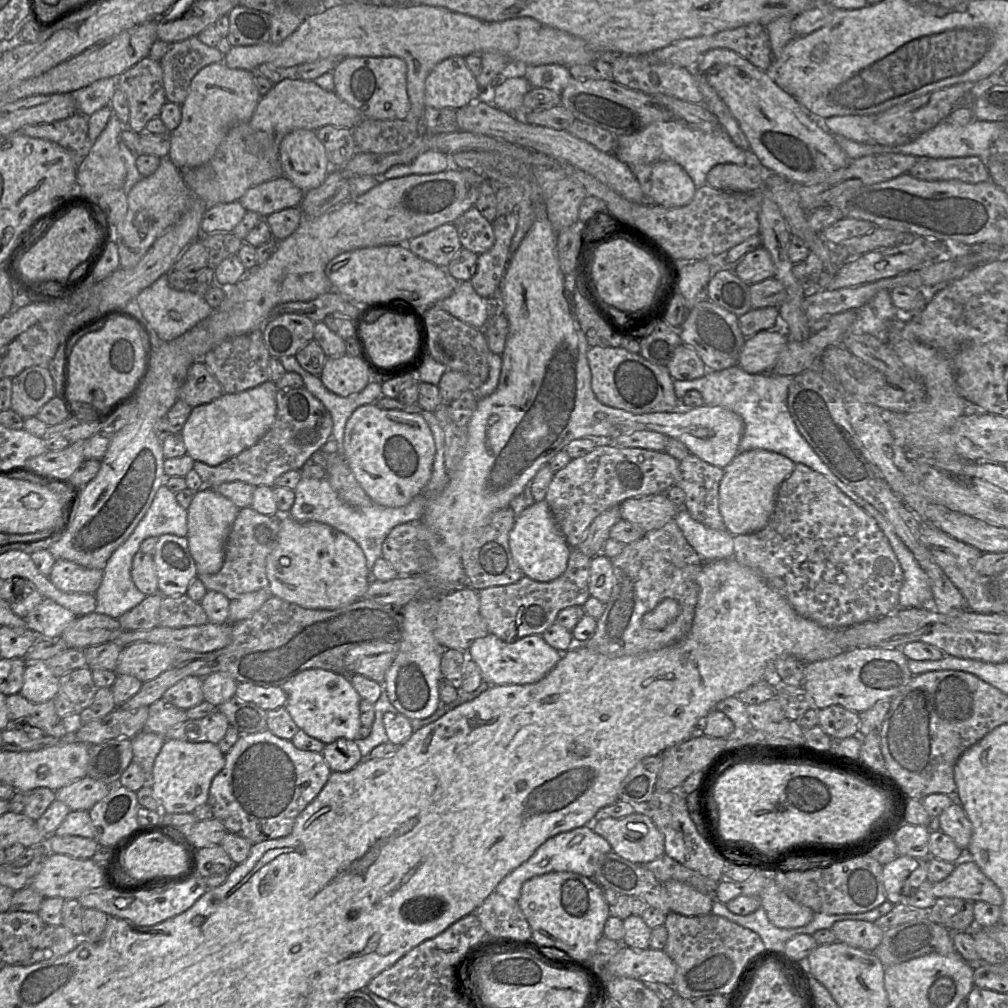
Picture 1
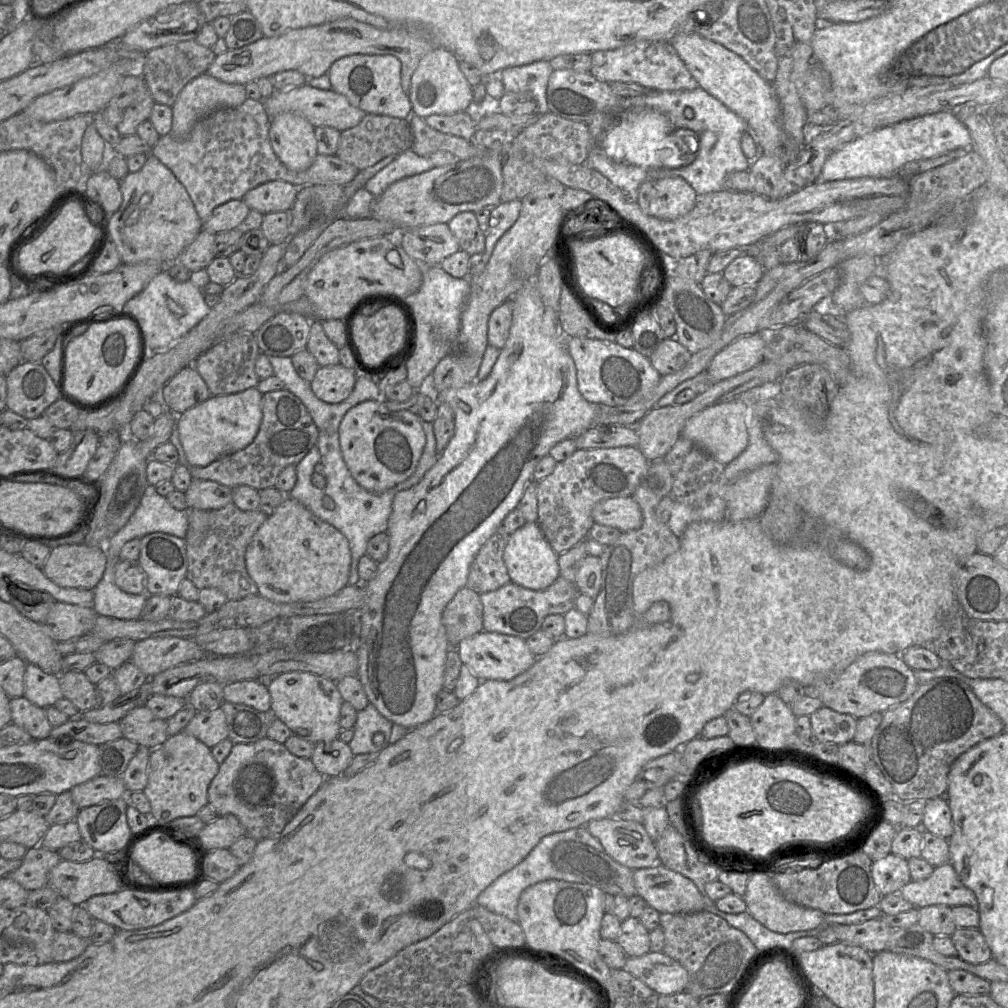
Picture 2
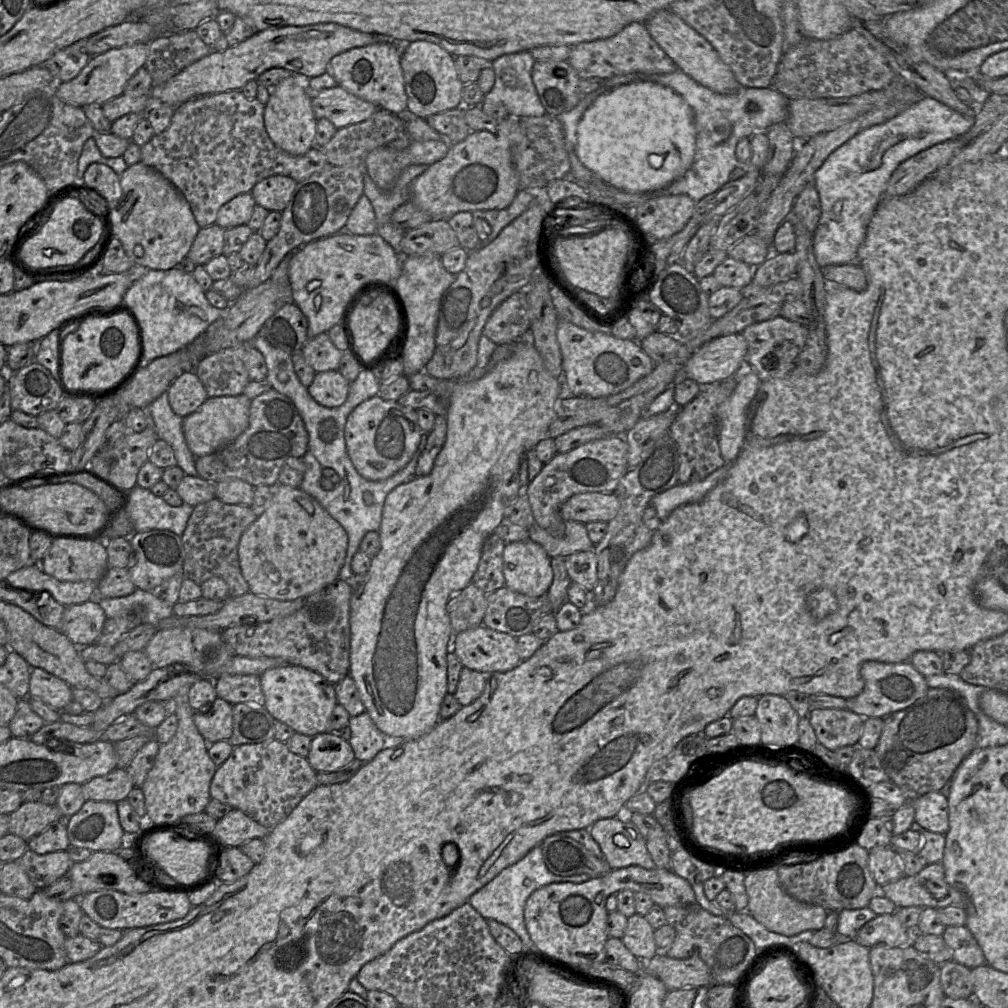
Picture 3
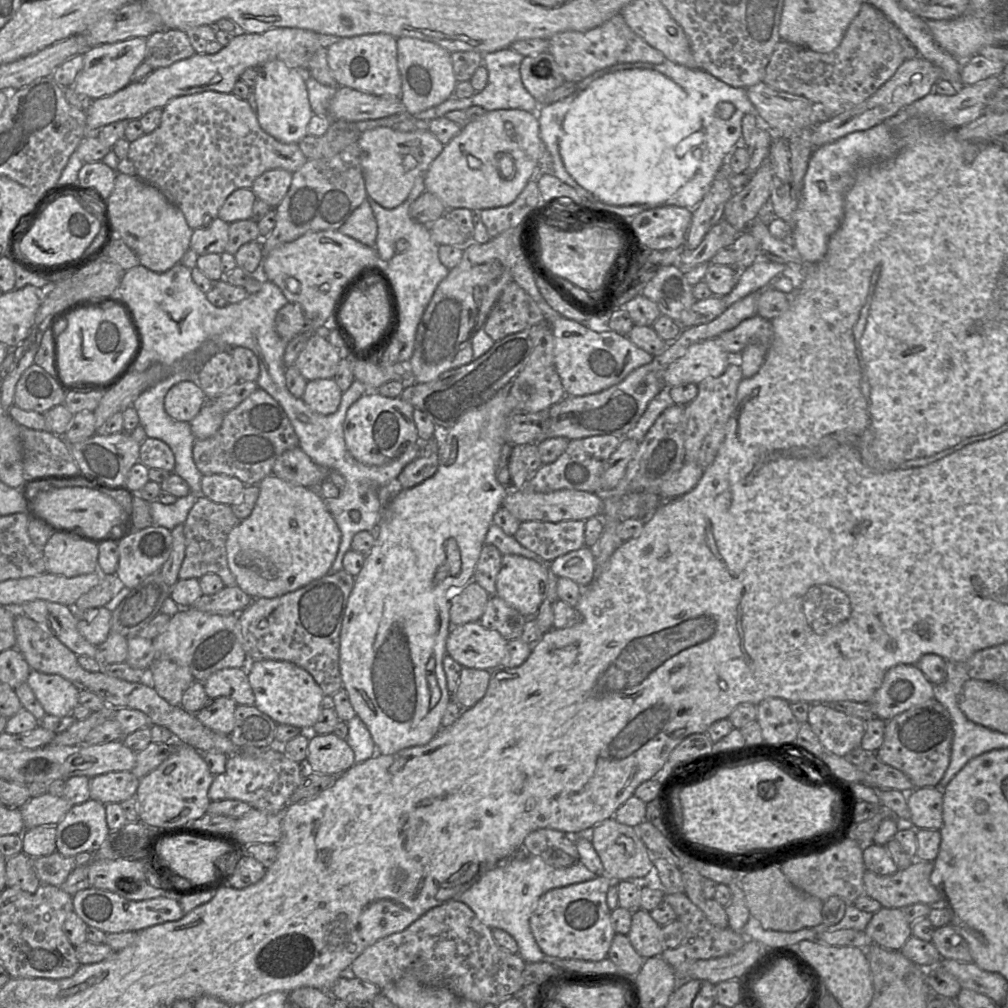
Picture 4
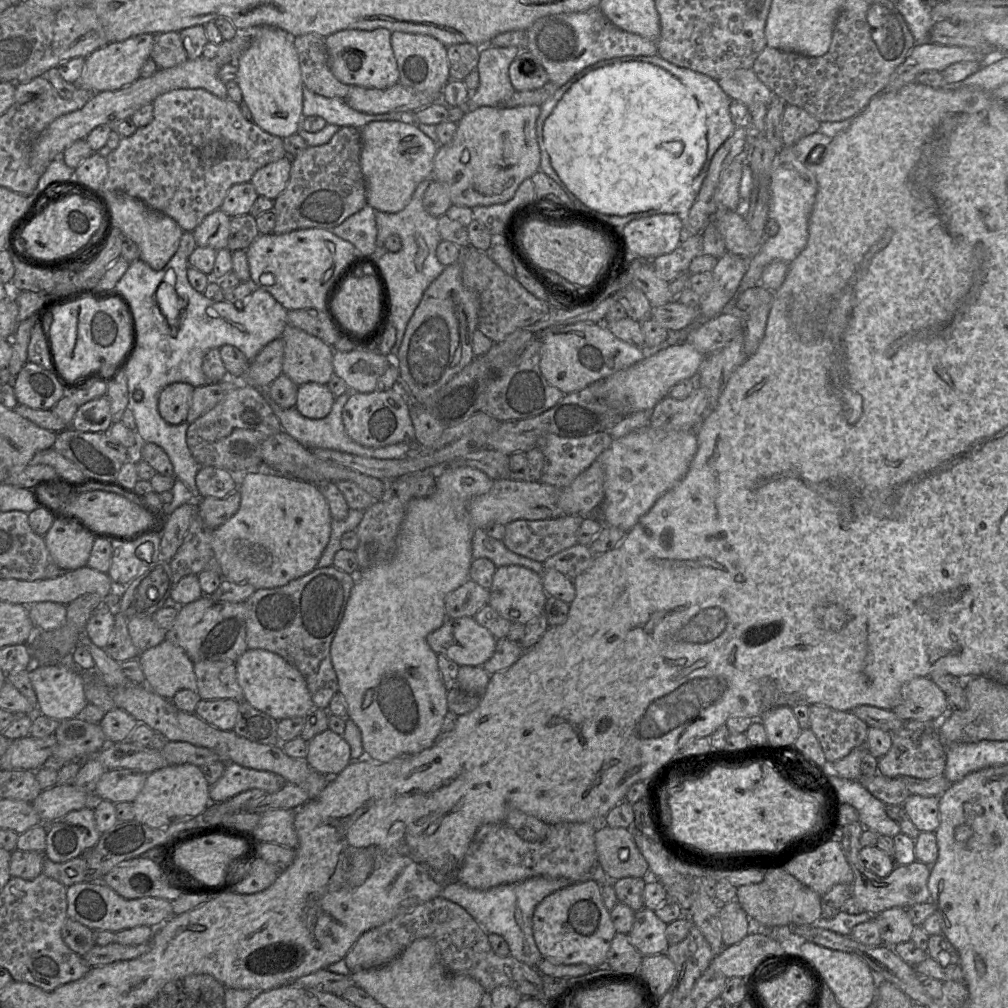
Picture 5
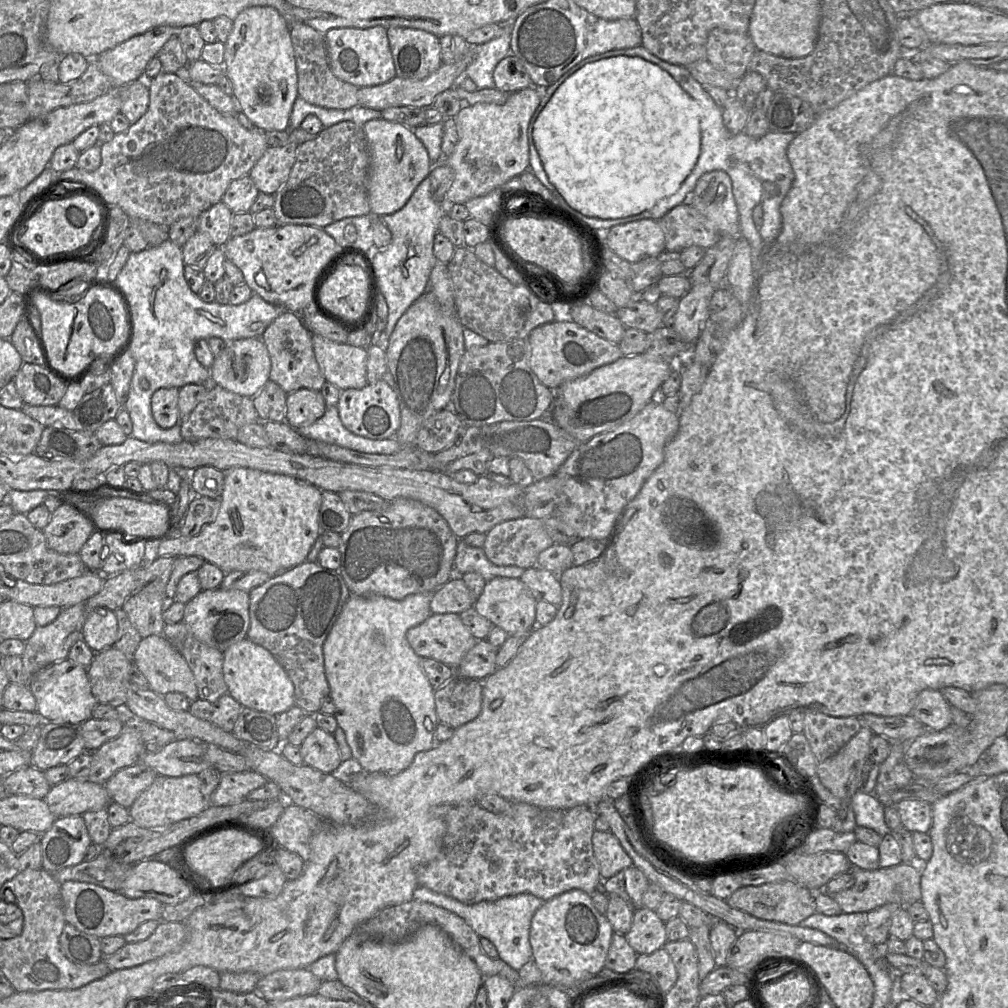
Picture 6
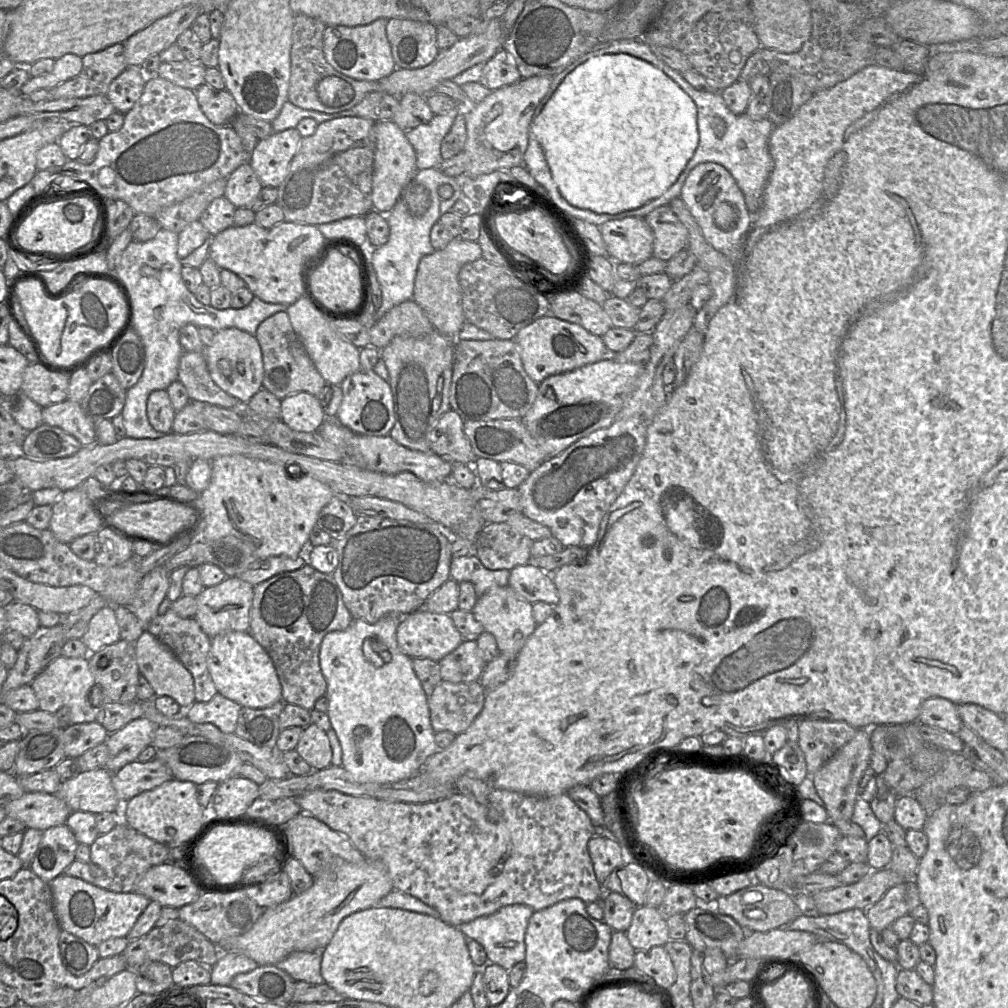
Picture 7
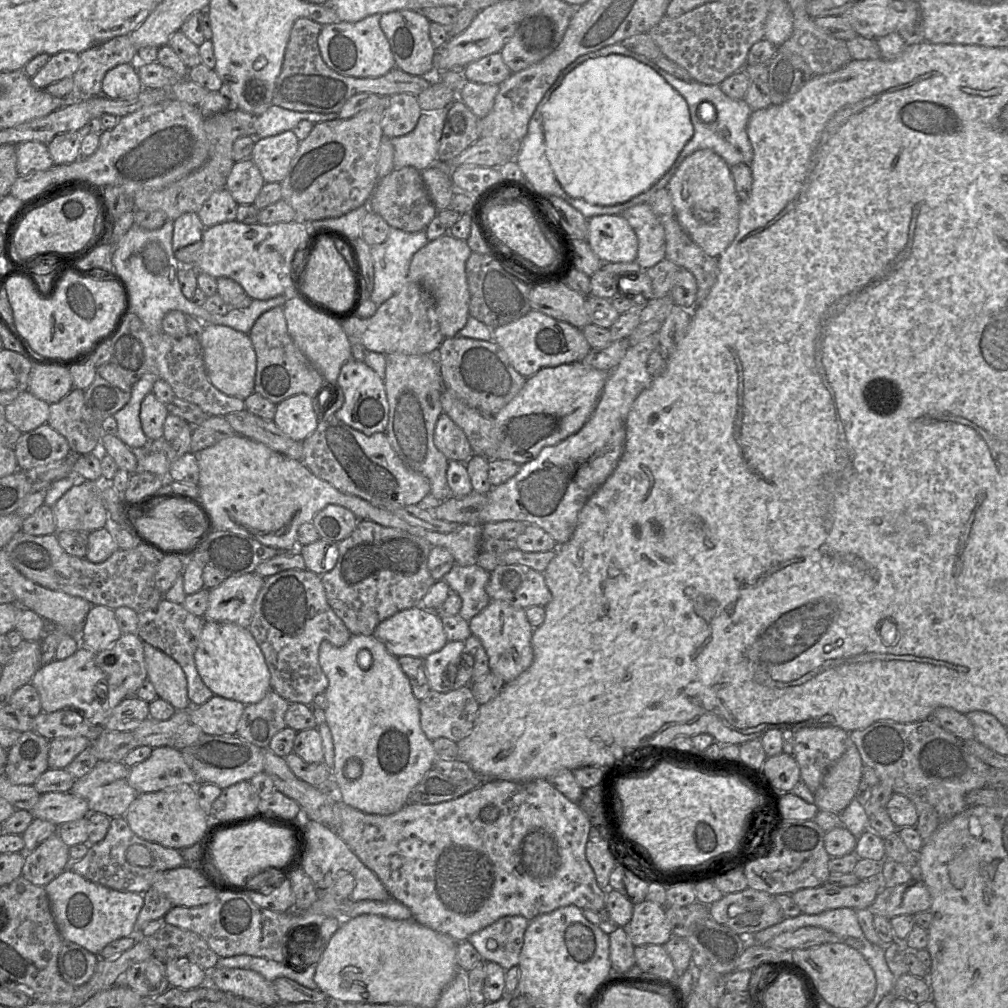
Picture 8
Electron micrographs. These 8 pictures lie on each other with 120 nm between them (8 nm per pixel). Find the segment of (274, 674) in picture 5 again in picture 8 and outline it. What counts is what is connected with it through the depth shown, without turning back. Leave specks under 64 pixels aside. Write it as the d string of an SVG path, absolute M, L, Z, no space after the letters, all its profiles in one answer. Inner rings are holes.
M204 620L194 659L201 679L214 695L248 705L261 701L271 689L264 655L249 628Z

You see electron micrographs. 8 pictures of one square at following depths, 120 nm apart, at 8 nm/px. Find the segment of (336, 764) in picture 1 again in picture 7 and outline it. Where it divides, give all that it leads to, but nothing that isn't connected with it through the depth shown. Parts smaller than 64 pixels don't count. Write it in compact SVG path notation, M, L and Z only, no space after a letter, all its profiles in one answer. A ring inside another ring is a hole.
M313 723L303 729L295 750L313 771L331 766L332 749L328 736L323 729Z

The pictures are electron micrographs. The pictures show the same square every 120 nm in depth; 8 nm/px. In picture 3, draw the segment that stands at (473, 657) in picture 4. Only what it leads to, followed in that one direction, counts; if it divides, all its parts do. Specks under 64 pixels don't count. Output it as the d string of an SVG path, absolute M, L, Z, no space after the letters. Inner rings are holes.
M483 624L456 633L450 651L457 655L463 667L482 673L506 672L522 662L514 636Z

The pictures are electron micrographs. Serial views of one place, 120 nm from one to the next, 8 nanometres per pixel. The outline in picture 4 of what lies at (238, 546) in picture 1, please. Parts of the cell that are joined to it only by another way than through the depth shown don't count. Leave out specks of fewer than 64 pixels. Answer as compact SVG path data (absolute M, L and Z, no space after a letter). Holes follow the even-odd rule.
M205 496L199 497L184 523L185 558L178 578L181 580L200 579L206 574L216 574L222 579L225 586L236 586L236 578L228 567L226 541L231 530L240 521L233 513L231 505L213 502Z

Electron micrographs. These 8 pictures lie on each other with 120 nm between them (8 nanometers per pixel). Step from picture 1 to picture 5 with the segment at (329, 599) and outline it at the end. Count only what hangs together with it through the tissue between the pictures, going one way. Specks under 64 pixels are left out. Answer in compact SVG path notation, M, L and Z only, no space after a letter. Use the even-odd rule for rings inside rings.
M247 473L238 477L241 495L237 513L212 530L212 548L222 568L223 579L248 583L258 589L277 588L300 578L315 568L331 534L329 505L315 483L278 474Z

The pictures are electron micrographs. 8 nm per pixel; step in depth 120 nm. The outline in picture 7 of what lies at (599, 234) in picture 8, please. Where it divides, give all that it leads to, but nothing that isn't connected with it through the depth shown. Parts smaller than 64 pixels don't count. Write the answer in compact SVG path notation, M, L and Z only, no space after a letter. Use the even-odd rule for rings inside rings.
M644 217L609 220L598 229L614 262L638 265L653 256L654 235Z

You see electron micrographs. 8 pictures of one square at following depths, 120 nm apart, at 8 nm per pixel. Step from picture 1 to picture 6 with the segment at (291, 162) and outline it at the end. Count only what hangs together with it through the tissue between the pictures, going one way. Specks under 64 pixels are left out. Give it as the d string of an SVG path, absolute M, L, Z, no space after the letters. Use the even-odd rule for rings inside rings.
M271 6L248 7L233 20L232 29L224 47L224 74L232 84L232 97L239 111L242 111L255 128L261 131L288 130L292 107L298 97L298 76L290 25L286 19Z

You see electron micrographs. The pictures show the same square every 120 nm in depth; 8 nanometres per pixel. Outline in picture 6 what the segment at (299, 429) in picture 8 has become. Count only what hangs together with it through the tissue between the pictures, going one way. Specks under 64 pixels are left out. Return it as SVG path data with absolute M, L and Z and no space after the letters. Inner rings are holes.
M301 388L288 393L285 421L293 428L310 425L326 412L326 404L320 390Z

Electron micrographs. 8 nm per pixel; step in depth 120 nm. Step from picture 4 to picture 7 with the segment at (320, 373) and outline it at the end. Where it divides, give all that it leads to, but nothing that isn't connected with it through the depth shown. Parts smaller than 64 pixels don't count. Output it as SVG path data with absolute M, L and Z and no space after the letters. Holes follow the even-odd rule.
M277 312L265 319L258 326L255 337L261 347L263 359L262 388L268 390L280 400L301 391L315 396L320 394L326 381L315 367L303 343L295 333L286 312Z

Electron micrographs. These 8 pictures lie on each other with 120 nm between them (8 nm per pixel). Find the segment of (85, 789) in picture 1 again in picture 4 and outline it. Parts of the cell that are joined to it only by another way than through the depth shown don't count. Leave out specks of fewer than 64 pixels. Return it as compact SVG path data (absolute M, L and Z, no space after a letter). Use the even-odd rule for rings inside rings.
M114 771L90 778L90 798L102 804L121 803L136 794L140 779L131 771Z

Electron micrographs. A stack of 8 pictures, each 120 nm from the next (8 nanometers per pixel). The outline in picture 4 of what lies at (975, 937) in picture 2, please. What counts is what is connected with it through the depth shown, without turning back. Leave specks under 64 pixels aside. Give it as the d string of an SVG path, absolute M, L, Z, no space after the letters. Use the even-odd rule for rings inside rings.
M950 924L935 928L931 942L940 953L942 959L972 962L967 941Z

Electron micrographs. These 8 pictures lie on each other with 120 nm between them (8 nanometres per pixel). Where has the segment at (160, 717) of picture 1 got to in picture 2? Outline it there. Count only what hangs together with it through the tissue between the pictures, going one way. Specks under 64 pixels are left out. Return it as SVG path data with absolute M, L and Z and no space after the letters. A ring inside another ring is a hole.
M146 706L131 710L119 723L122 737L136 742L140 747L154 749L168 738L167 720L157 718Z

